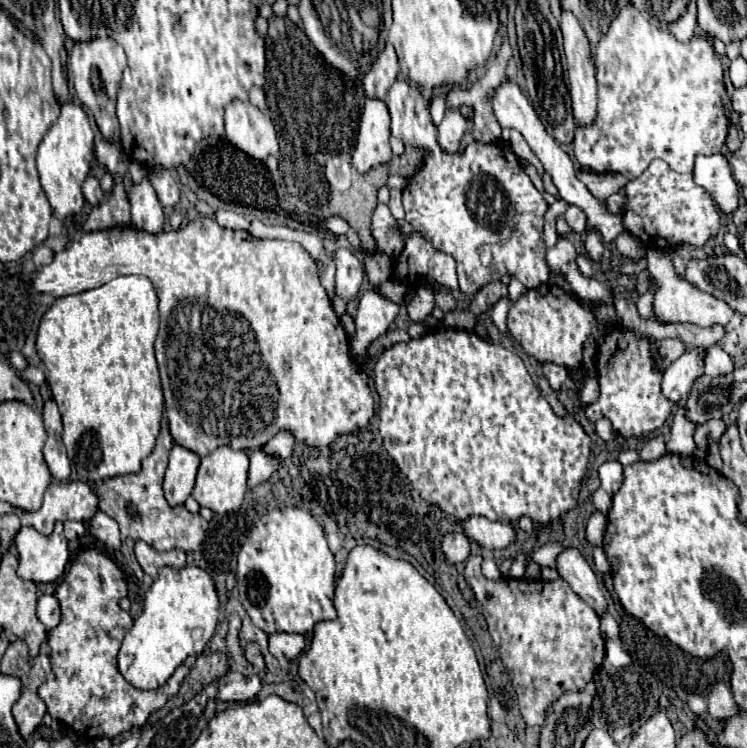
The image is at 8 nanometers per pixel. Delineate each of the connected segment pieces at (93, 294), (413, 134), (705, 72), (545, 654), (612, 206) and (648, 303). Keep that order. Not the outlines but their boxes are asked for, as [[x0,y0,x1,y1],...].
[[36,276,164,482],[386,80,550,296],[574,4,728,178],[464,556,606,726],[606,192,624,214],[636,288,654,320]]

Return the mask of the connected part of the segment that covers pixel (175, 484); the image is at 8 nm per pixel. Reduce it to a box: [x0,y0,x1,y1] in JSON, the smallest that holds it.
[164,446,200,506]

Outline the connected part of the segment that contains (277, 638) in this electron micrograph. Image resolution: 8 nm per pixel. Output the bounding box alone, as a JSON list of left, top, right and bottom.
[268,632,306,660]

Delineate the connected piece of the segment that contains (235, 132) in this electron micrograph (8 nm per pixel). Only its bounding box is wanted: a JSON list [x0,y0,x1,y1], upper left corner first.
[224,100,278,160]

